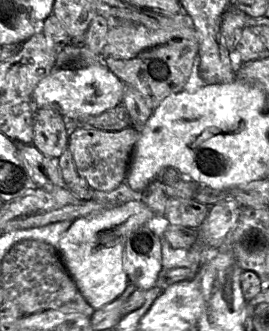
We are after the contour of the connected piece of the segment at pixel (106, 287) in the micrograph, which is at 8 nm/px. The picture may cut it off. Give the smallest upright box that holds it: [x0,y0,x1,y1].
[59,201,155,310]

